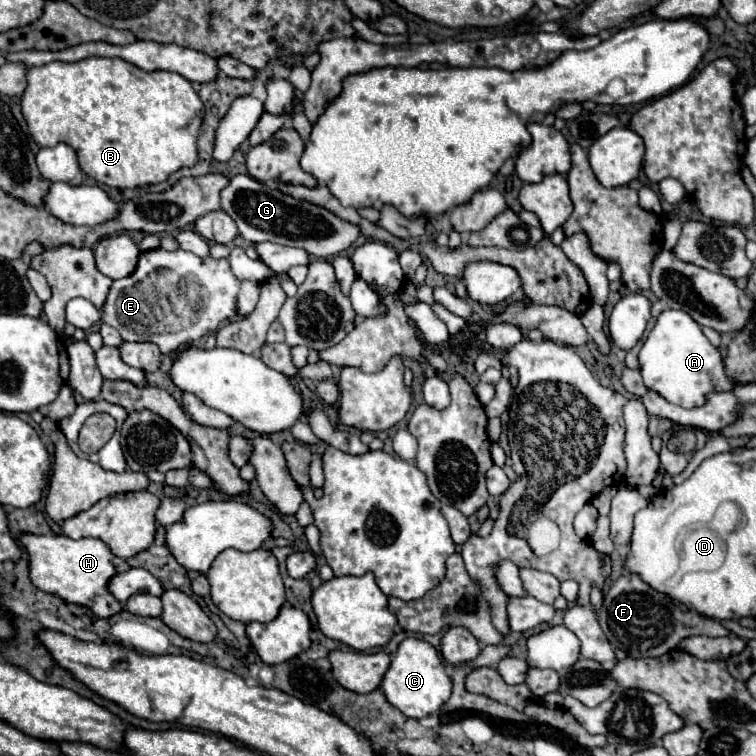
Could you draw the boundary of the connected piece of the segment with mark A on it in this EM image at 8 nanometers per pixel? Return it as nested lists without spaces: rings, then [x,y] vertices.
[[[663,310],[657,316],[655,326],[647,334],[639,352],[639,370],[649,390],[659,392],[671,404],[683,408],[703,404],[707,392],[723,392],[733,388],[733,384],[727,384],[727,376],[723,376],[723,360],[719,350],[709,344],[701,332],[701,326],[683,310]]]

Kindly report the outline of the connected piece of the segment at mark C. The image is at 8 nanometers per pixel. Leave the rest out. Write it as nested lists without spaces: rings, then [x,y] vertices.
[[[405,638],[393,654],[391,666],[385,672],[379,688],[383,690],[387,700],[405,716],[419,720],[443,706],[443,702],[451,694],[451,678],[445,674],[445,666],[431,644],[417,638]]]

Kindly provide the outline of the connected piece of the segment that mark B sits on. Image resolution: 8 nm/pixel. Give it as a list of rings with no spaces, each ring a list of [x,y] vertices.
[[[85,58],[73,64],[67,62],[49,62],[45,66],[33,66],[27,70],[27,88],[21,96],[21,112],[23,118],[27,122],[29,134],[33,136],[33,140],[39,146],[57,146],[61,142],[69,144],[77,156],[79,156],[79,168],[95,178],[99,184],[107,184],[113,188],[137,188],[137,186],[145,186],[145,184],[155,184],[155,182],[163,182],[167,180],[169,174],[177,172],[183,166],[191,166],[195,164],[195,136],[199,132],[199,120],[203,118],[203,102],[199,100],[199,96],[195,94],[195,90],[191,88],[191,82],[185,80],[181,74],[177,72],[167,72],[167,70],[155,70],[155,72],[145,72],[121,58]]]

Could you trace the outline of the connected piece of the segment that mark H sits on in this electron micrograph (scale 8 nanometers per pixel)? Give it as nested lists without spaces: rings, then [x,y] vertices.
[[[21,534],[21,546],[25,548],[25,552],[29,554],[29,576],[31,576],[31,582],[43,590],[43,592],[49,592],[49,594],[57,594],[59,598],[63,598],[65,602],[71,602],[71,604],[81,604],[81,606],[87,606],[91,608],[99,618],[109,618],[117,612],[123,610],[123,604],[117,602],[111,592],[107,590],[107,580],[117,574],[117,572],[125,572],[129,570],[129,564],[123,560],[123,558],[117,558],[115,554],[109,552],[107,544],[103,544],[101,540],[97,538],[81,538],[81,540],[71,540],[67,536],[61,536],[61,534]]]

